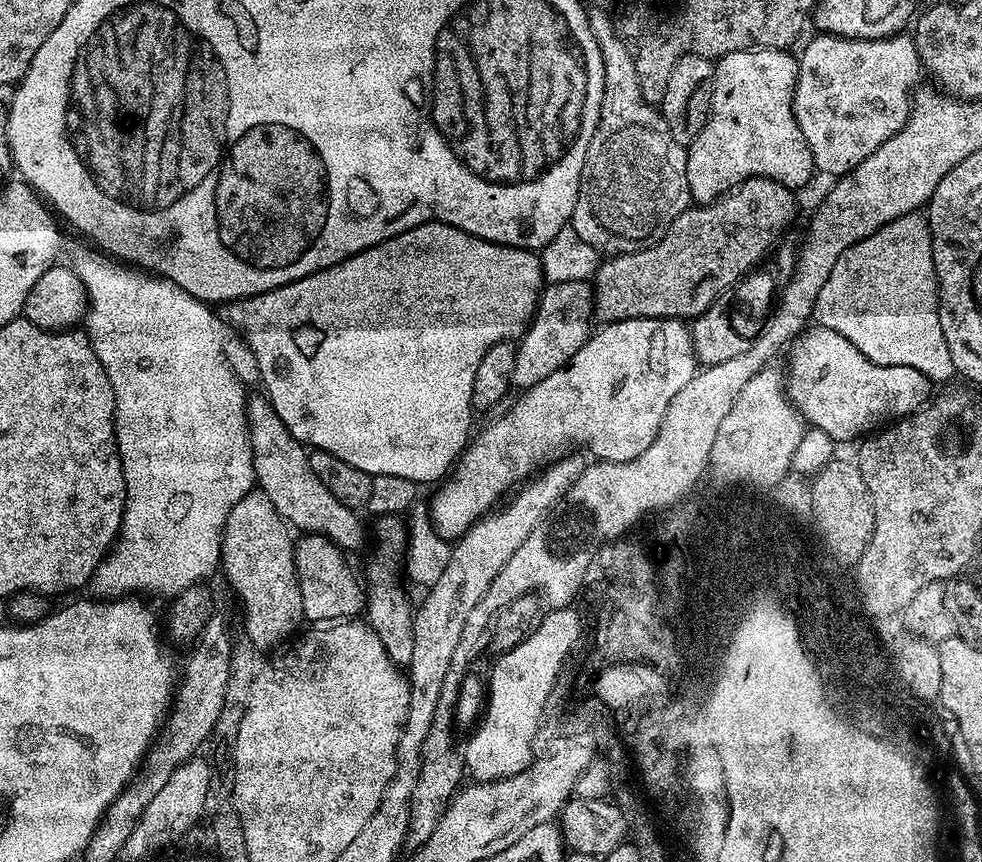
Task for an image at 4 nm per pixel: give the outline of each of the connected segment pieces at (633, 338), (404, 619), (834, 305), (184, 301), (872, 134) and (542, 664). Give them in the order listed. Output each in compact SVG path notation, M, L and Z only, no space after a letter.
M639 316L609 324L601 323L582 350L566 362L566 366L542 378L538 386L523 389L512 408L505 407L497 420L490 421L480 433L477 431L469 439L468 447L456 461L450 475L430 497L431 523L436 532L449 542L459 540L513 489L540 469L580 450L576 448L589 448L597 461L605 460L611 464L638 458L638 454L650 446L654 434L658 434L658 426L662 426L662 418L670 402L674 402L674 394L678 394L678 390L694 378L696 371L698 361L694 354L694 342L689 325L683 319Z
M399 515L382 516L375 523L376 540L380 543L376 552L380 560L369 566L368 580L366 576L366 623L374 630L374 634L378 634L378 642L386 646L388 659L397 666L406 666L414 658L414 606L404 597L404 588L396 581L392 567L405 559L409 529Z
M911 212L894 222L884 224L878 230L874 230L874 234L862 238L857 244L847 248L838 258L838 262L834 262L834 270L830 270L830 278L826 278L826 286L822 286L822 291L818 294L818 302L814 306L812 314L819 327L829 328L842 334L842 338L848 338L850 342L854 342L854 346L858 350L862 350L862 354L866 354L866 358L870 358L870 362L874 362L878 366L914 366L914 370L922 370L922 374L926 374L933 382L948 380L951 376L957 375L954 362L950 358L950 346L946 346L946 334L942 334L940 298L934 270L934 254L932 253L932 235L928 229L927 215L920 212Z
M69 247L63 253L63 263L82 282L88 295L88 314L86 317L86 331L90 342L94 346L94 354L98 354L98 362L106 370L106 378L110 378L110 386L114 390L116 403L116 445L122 462L122 474L126 486L126 502L124 503L124 517L120 527L120 535L116 537L111 552L104 557L96 573L92 575L90 588L96 591L100 598L128 598L133 594L149 592L152 596L168 596L179 594L184 589L197 583L200 576L200 564L221 563L221 544L224 536L224 524L227 516L236 503L251 490L257 487L254 474L254 458L250 446L248 433L248 396L240 385L234 369L228 365L228 356L224 353L224 328L226 324L219 315L216 316L211 307L203 300L186 294L174 282L163 279L155 274L145 274L140 270L133 270L128 266L118 266L115 259L101 254L95 247Z
M816 34L816 37L805 46L804 53L799 53L800 69L796 79L792 109L794 110L794 118L802 130L802 138L806 138L806 142L810 146L810 154L814 154L817 173L825 172L826 175L832 176L831 178L845 176L854 166L858 166L858 162L870 158L870 154L874 154L874 150L878 150L878 146L882 146L882 142L894 138L894 134L898 134L902 130L902 126L906 126L908 112L912 108L912 95L918 84L916 79L922 76L922 65L920 56L916 53L915 39L911 35L904 35L908 34L884 36L881 40L851 40L845 36Z
M571 607L556 608L537 626L529 631L520 644L505 652L495 662L492 668L492 686L486 692L486 710L488 724L484 724L484 732L471 733L466 747L467 771L472 772L477 781L501 780L504 776L513 776L528 768L533 762L533 744L535 734L540 728L544 707L550 698L548 684L555 684L559 674L565 667L568 654L577 647L576 639L582 636L582 620L579 615L572 613Z

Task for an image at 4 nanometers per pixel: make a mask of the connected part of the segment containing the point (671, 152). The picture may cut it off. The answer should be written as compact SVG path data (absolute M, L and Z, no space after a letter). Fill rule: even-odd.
M592 8L591 11L588 12L588 21L590 22L590 26L594 30L594 34L596 35L596 41L598 42L598 46L602 52L602 58L604 59L604 97L602 98L602 110L600 111L600 121L598 122L598 126L594 130L594 138L590 138L590 150L586 150L586 158L584 159L584 165L582 166L582 178L580 179L580 185L578 186L578 202L574 202L574 210L572 211L572 218L570 221L570 227L578 232L579 237L583 239L583 241L588 242L590 246L596 248L596 251L600 254L605 254L609 257L613 256L621 256L623 252L638 252L641 248L648 248L650 245L655 244L657 240L662 238L662 234L666 234L666 230L671 226L674 222L674 218L678 218L678 214L682 214L690 205L693 203L692 195L690 194L690 186L688 185L688 150L687 147L683 144L679 144L678 141L674 138L674 134L670 134L670 126L666 126L666 118L664 115L660 113L659 107L654 104L648 104L646 102L646 98L642 98L642 86L638 86L638 70L634 70L634 60L630 58L630 50L626 50L626 46L624 45L624 39L620 36L617 25L614 23L613 17L612 20L608 17L609 13L602 8Z

